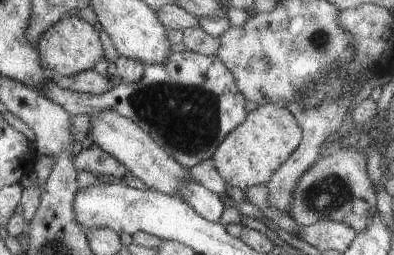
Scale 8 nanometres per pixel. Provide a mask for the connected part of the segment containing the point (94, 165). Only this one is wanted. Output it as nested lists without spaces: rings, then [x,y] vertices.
[[[93,144],[90,148],[82,149],[78,155],[73,157],[74,166],[78,172],[91,172],[92,174],[104,174],[110,178],[123,178],[128,171],[124,163],[115,156],[104,152],[98,145]]]

